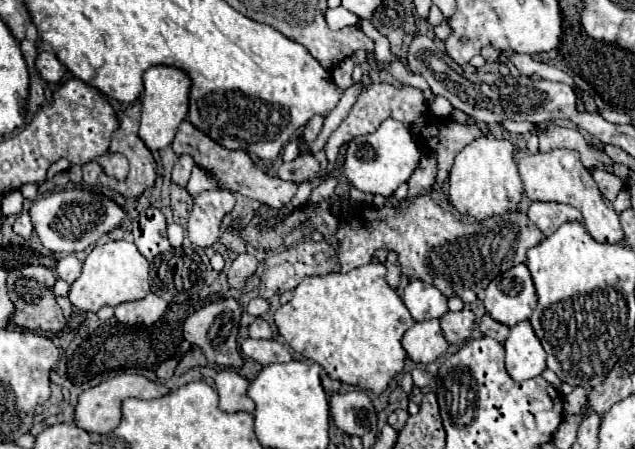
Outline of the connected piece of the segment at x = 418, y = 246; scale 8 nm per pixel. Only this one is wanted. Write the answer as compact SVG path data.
M431 188L429 194L415 196L413 200L387 198L383 206L365 208L361 214L351 218L349 222L341 222L337 232L335 232L335 238L337 238L335 252L337 252L339 272L349 272L353 268L359 268L359 266L363 266L371 260L373 250L387 248L387 250L393 250L397 254L401 270L409 280L421 280L425 284L435 286L447 298L459 296L465 304L473 304L495 276L507 272L509 268L513 268L517 264L523 264L525 262L525 252L533 244L539 244L543 240L543 234L527 218L527 214L523 214L519 210L507 212L503 216L497 214L497 216L491 216L491 218L479 222L473 216L461 214L449 202L447 194L441 188Z

